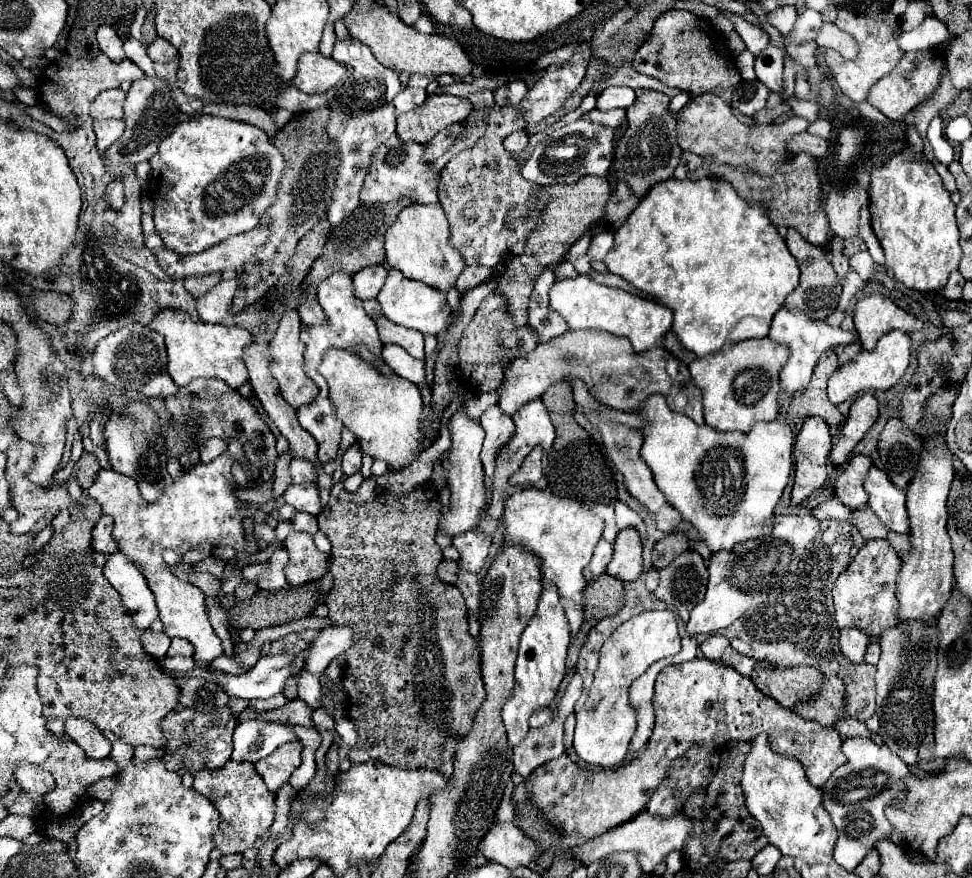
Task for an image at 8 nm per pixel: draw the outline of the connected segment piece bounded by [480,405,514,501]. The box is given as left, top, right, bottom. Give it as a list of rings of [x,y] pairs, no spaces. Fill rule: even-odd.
[[[492,405],[482,415],[480,425],[484,427],[484,433],[486,433],[482,453],[480,453],[480,461],[482,461],[484,477],[486,477],[486,501],[490,501],[492,477],[494,477],[494,471],[496,471],[496,453],[502,445],[506,445],[512,439],[514,421],[512,421],[510,415],[504,415],[498,409],[498,405]]]

